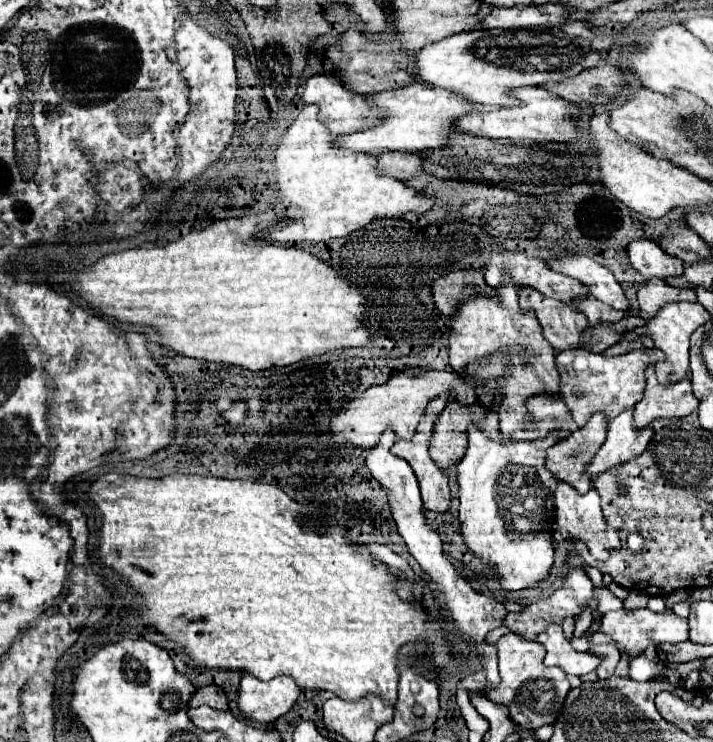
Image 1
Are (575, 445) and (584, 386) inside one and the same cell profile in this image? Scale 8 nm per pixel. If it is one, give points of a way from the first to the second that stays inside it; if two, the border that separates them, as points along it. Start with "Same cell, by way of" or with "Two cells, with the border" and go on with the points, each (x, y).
Two cells, with the border (575, 428), (584, 427), (592, 417), (592, 414), (598, 410), (604, 410), (608, 415), (609, 421)

